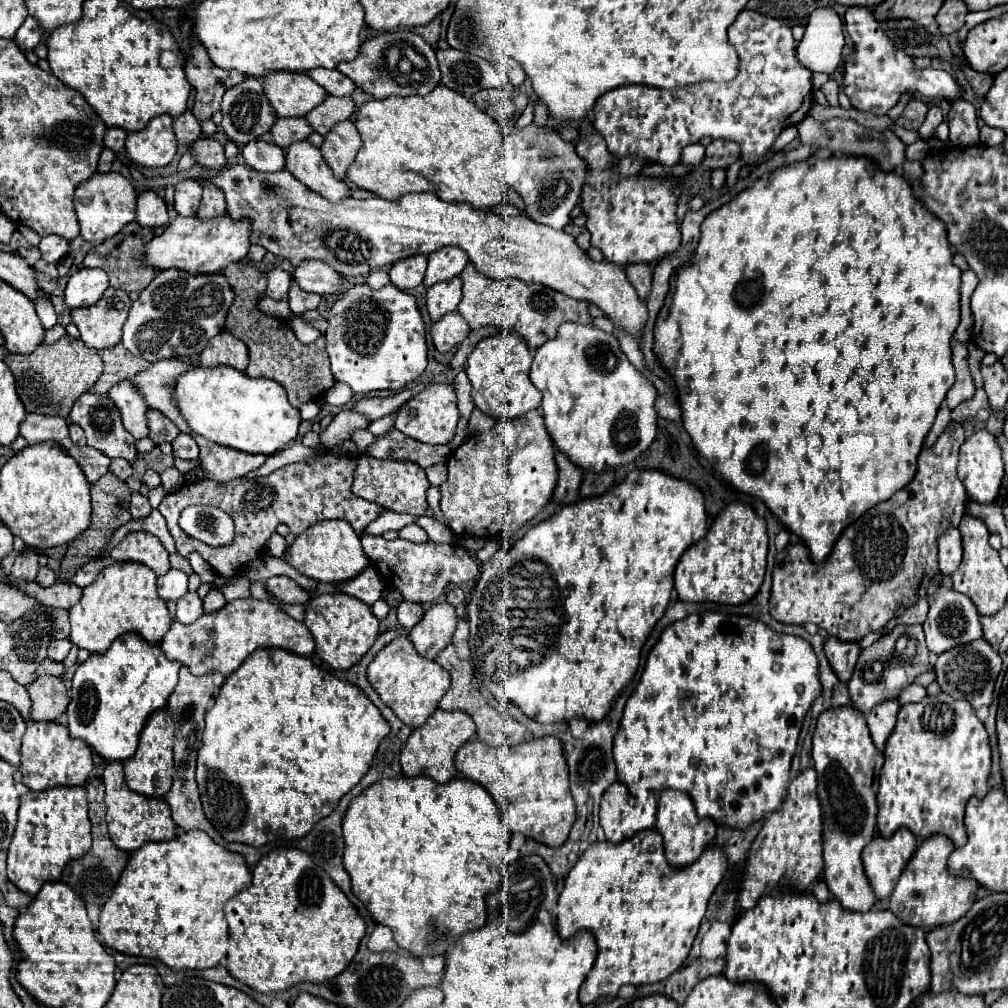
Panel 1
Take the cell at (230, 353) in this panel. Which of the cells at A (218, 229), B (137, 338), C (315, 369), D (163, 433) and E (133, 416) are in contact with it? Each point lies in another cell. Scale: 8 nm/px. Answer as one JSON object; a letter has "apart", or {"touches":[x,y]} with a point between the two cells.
{"A":"apart","B":{"touches":[209,341]},"C":{"touches":[243,342]},"D":"apart","E":"apart"}

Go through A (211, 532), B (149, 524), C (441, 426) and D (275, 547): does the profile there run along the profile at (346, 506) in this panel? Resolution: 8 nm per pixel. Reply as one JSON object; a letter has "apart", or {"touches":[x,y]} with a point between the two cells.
{"A":{"touches":[198,538]},"B":{"touches":[168,528]},"C":"apart","D":{"touches":[266,543]}}

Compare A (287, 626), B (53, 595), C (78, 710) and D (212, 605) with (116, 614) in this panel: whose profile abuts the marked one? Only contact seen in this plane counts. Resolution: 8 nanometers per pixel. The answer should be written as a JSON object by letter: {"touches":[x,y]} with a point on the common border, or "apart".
{"A":{"touches":[165,633]},"B":{"touches":[78,600]},"C":{"touches":[122,634]},"D":"apart"}

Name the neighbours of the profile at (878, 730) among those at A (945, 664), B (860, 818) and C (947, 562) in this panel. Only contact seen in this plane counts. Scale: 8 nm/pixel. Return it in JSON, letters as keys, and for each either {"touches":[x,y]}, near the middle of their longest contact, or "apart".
{"A":"apart","B":{"touches":[871,736]},"C":"apart"}

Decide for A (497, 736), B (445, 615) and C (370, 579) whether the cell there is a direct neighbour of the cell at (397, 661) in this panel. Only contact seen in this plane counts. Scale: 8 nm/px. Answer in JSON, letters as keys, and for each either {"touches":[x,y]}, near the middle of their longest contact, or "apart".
{"A":{"touches":[449,676]},"B":{"touches":[417,649]},"C":"apart"}

